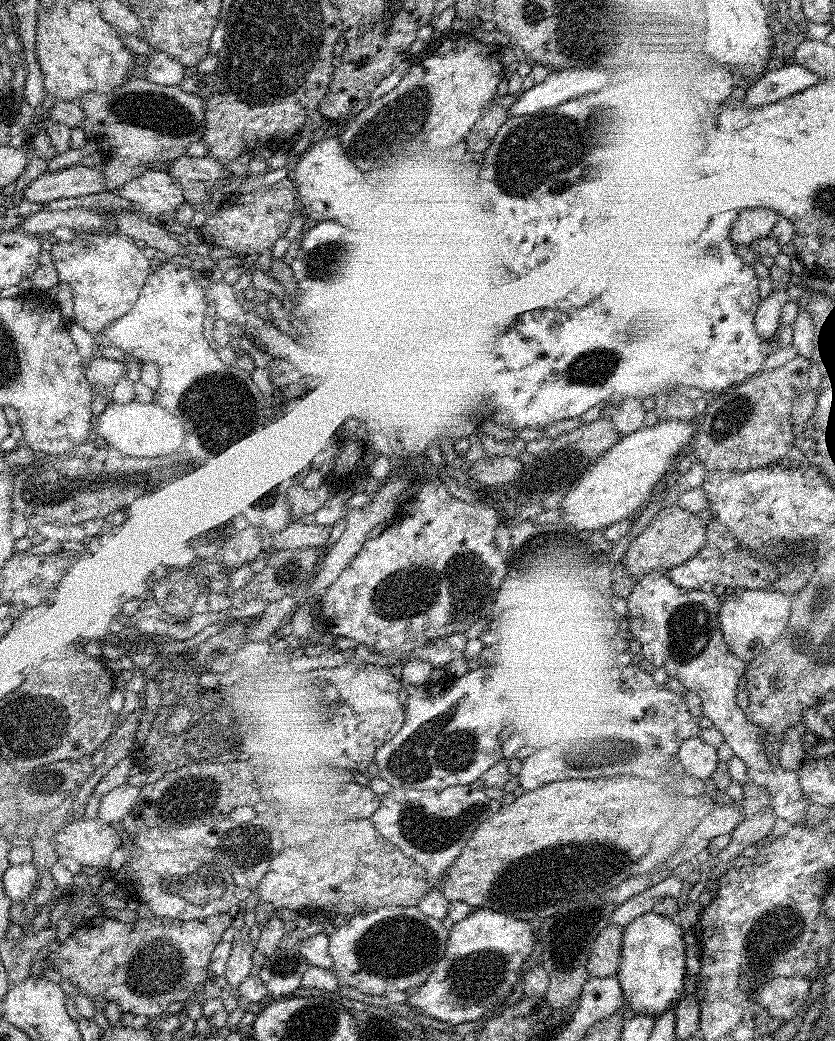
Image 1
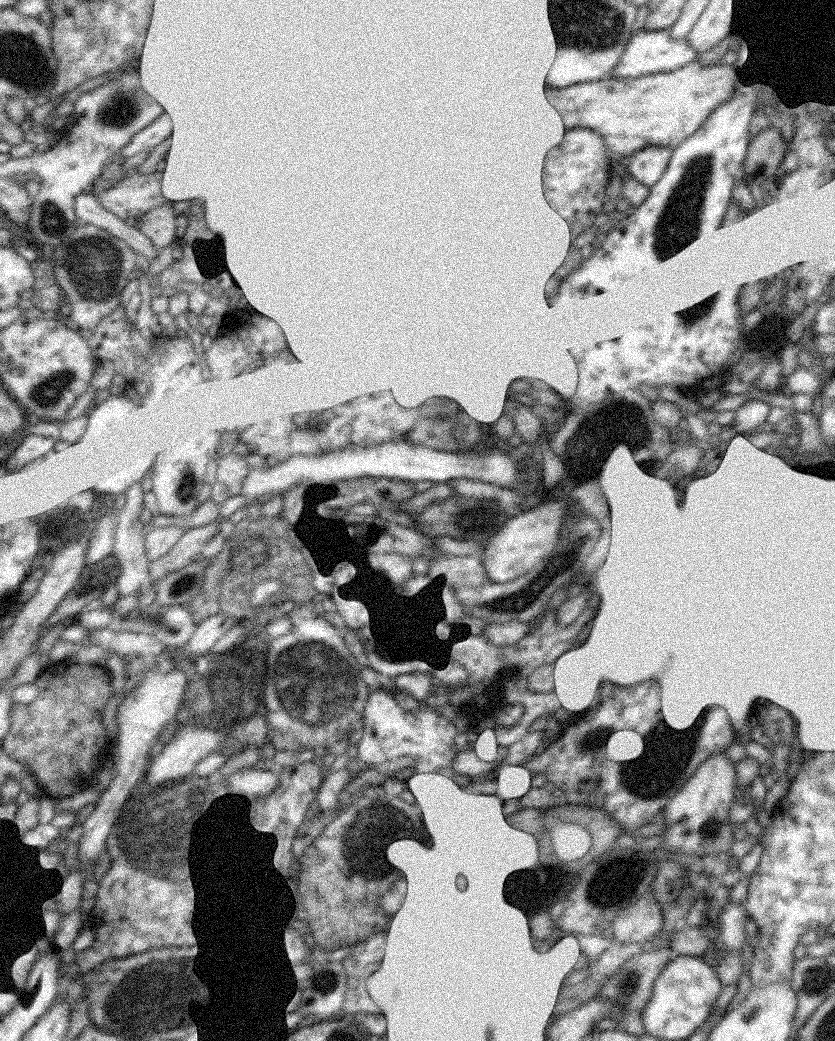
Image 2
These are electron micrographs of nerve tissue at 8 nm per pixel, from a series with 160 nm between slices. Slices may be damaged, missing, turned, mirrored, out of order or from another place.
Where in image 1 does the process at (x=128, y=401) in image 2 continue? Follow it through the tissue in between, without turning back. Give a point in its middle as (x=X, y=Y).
(x=147, y=431)

